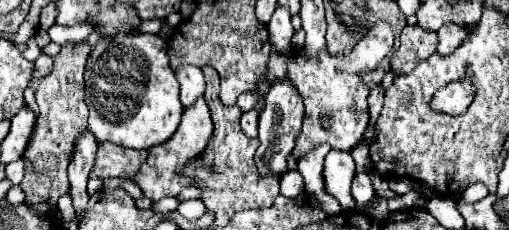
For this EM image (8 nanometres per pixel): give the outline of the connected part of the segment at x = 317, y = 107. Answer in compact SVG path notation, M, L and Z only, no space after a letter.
M376 22L376 26L370 28L364 38L360 38L360 44L356 44L354 50L344 57L330 56L326 48L316 58L310 58L304 50L290 50L288 54L280 54L276 48L272 48L264 80L268 86L278 80L288 80L304 100L304 120L300 136L296 136L296 156L302 156L316 144L330 144L333 149L342 151L350 151L356 145L370 118L366 102L368 86L360 80L358 72L376 68L380 60L392 52L392 44L392 28L386 22Z

